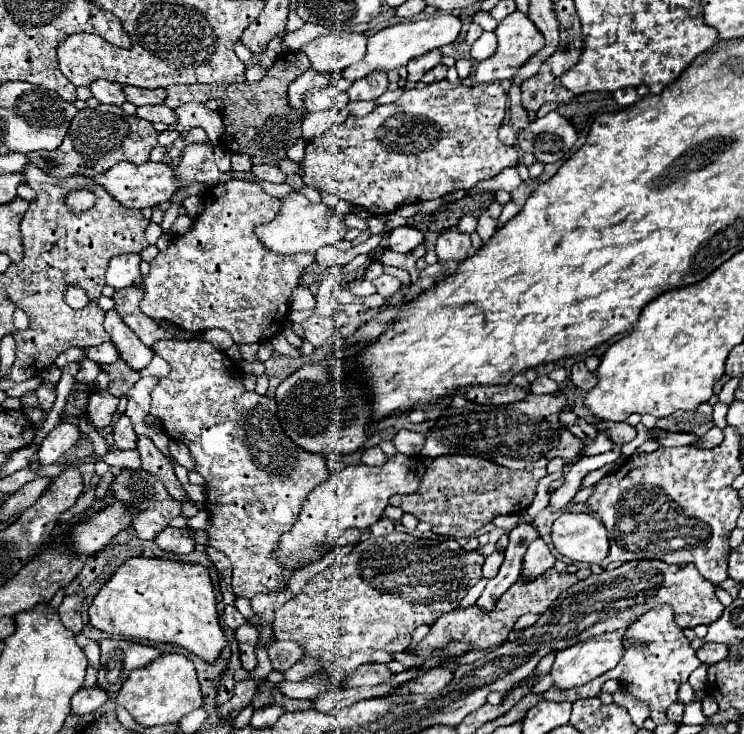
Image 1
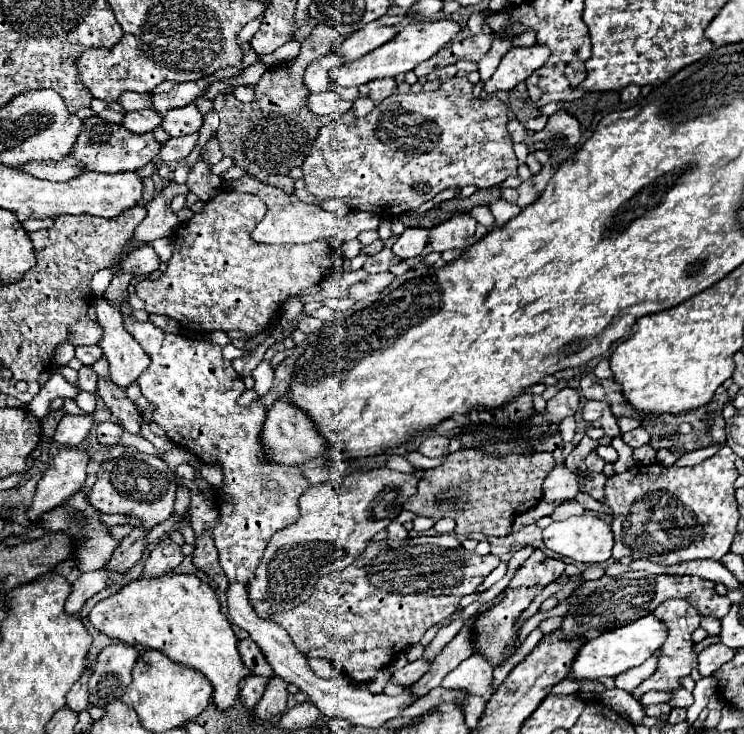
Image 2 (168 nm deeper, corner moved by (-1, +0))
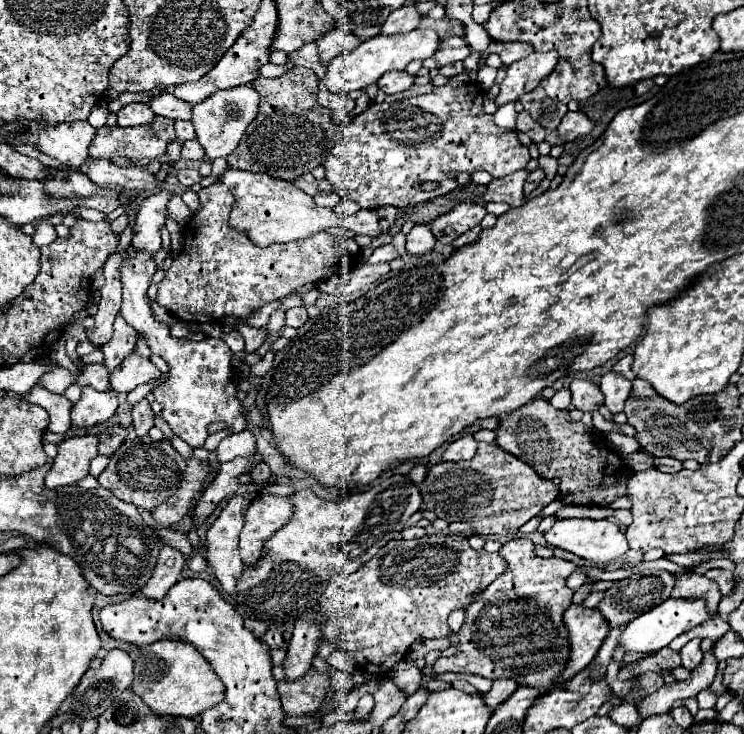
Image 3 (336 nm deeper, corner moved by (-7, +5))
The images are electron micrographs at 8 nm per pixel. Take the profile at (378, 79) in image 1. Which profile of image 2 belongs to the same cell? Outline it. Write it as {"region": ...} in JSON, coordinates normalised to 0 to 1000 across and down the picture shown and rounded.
{"region":[[[504,108],[501,113],[491,113],[483,119],[488,132],[496,132],[501,138],[515,138],[517,132],[528,129],[534,124],[531,108]]]}

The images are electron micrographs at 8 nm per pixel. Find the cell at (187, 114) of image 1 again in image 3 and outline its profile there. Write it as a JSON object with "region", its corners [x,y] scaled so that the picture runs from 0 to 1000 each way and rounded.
{"region":[[[235,163],[235,180],[243,193],[262,188],[262,172],[257,163]]]}

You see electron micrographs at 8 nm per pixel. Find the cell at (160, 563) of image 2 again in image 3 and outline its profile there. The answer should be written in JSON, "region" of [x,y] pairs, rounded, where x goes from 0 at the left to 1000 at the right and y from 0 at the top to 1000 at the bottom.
{"region":[[[219,741],[206,785],[198,790],[190,809],[203,817],[216,817],[224,809],[224,804],[241,790],[246,771],[249,771],[249,755],[243,755],[227,741]]]}

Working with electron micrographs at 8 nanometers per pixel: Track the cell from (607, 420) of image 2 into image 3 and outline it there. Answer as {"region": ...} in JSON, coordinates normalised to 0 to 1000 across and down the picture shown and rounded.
{"region":[[[816,507],[810,515],[808,515],[808,523],[805,523],[810,540],[813,540],[813,553],[819,556],[821,564],[832,564],[837,561],[837,550],[843,545],[843,537],[848,534],[848,520],[827,507]]]}

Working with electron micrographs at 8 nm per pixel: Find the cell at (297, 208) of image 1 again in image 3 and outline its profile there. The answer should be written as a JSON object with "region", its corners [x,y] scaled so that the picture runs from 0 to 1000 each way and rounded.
{"region":[[[305,232],[300,237],[300,251],[310,259],[310,264],[319,272],[319,281],[313,283],[313,292],[310,292],[310,308],[332,316],[345,335],[415,324],[448,308],[461,308],[466,313],[474,313],[477,319],[491,319],[491,322],[507,322],[512,316],[509,294],[504,286],[483,286],[480,292],[466,297],[456,294],[445,283],[426,281],[421,275],[421,267],[405,262],[391,248],[367,243],[362,237],[348,237],[335,232]]]}

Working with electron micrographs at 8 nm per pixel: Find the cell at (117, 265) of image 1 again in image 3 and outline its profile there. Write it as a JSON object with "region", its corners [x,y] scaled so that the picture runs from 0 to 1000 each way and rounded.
{"region":[[[216,259],[203,267],[198,267],[181,294],[181,322],[179,335],[190,343],[208,346],[216,338],[216,319],[214,311],[222,305],[222,278],[233,262]]]}

